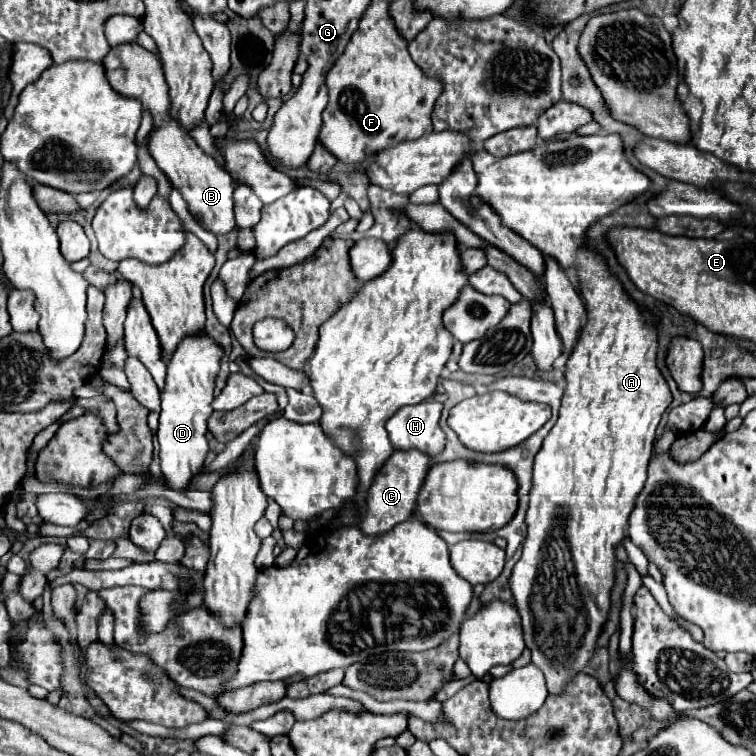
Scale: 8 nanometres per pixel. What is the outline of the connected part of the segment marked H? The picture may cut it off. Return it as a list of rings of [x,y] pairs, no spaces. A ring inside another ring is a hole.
[[[434,400],[400,408],[386,422],[386,430],[392,446],[398,450],[416,448],[432,458],[440,454],[446,444],[446,436],[438,426],[440,410],[442,404]]]

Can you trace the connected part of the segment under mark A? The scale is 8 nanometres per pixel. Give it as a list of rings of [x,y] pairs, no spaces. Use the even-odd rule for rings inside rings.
[[[594,134],[548,142],[494,162],[478,174],[478,186],[472,196],[476,204],[490,204],[502,216],[504,226],[526,238],[546,258],[554,258],[562,268],[574,270],[578,290],[586,304],[586,324],[580,328],[566,362],[566,390],[560,416],[534,458],[530,504],[526,512],[528,536],[522,558],[516,562],[510,576],[516,610],[522,616],[526,646],[532,650],[532,662],[544,672],[550,694],[560,694],[564,684],[576,676],[592,656],[598,632],[610,608],[614,546],[626,536],[628,514],[646,480],[656,428],[672,402],[670,388],[656,366],[658,318],[628,298],[622,282],[608,274],[608,262],[602,254],[594,256],[592,250],[584,246],[592,224],[616,212],[620,206],[630,204],[640,194],[648,192],[650,186],[650,178],[628,164],[624,140],[620,140],[618,134]]]

